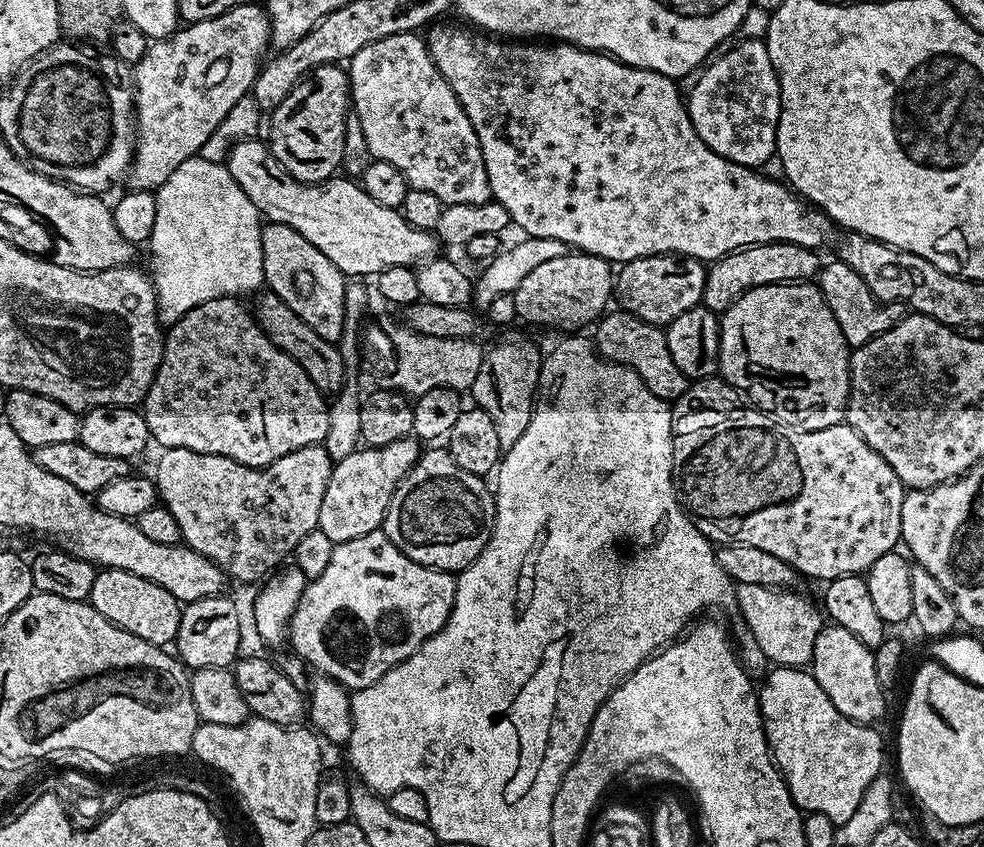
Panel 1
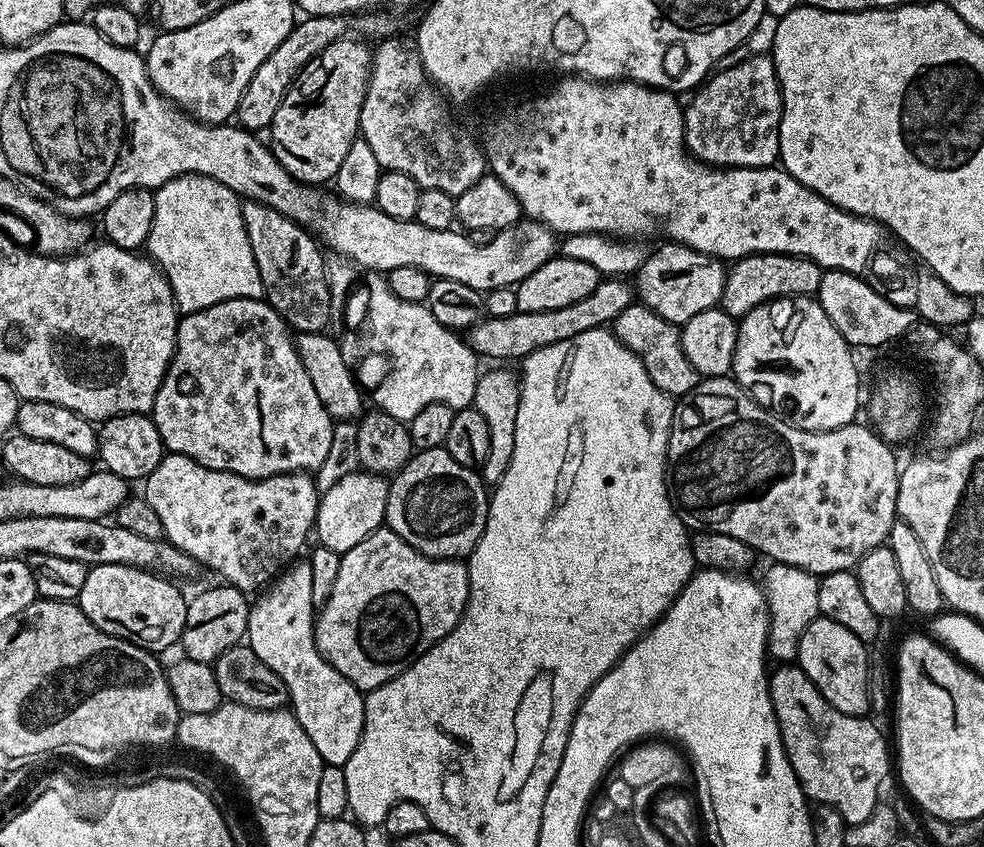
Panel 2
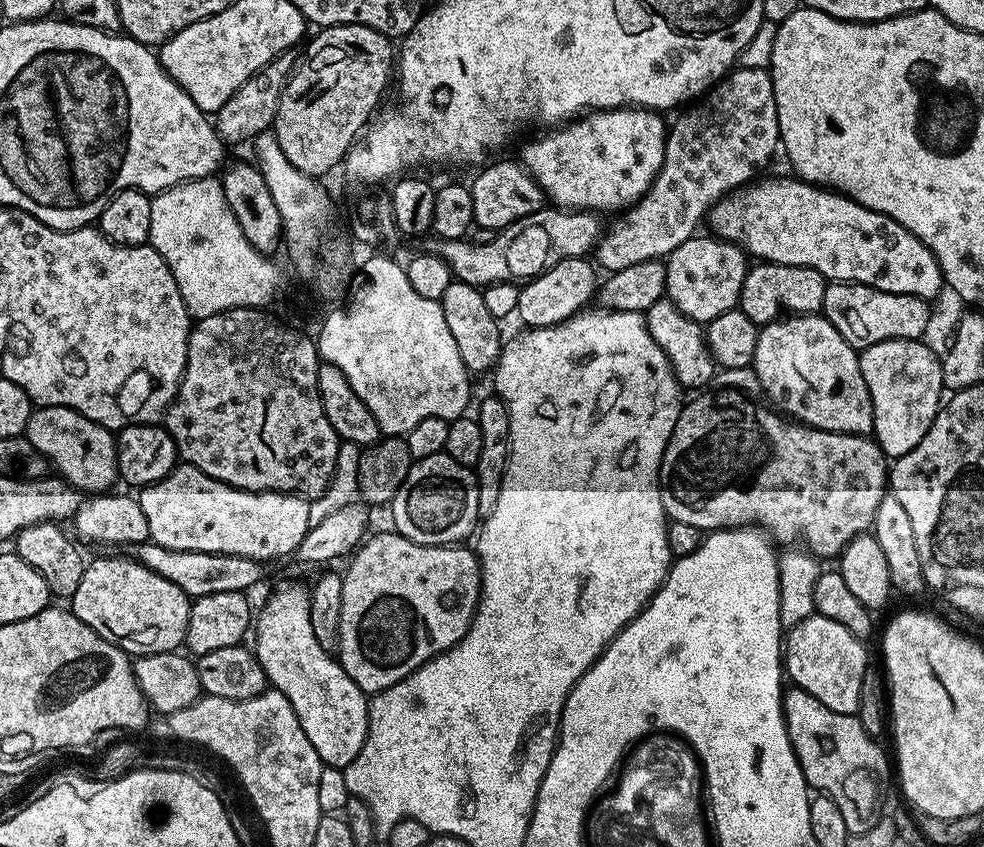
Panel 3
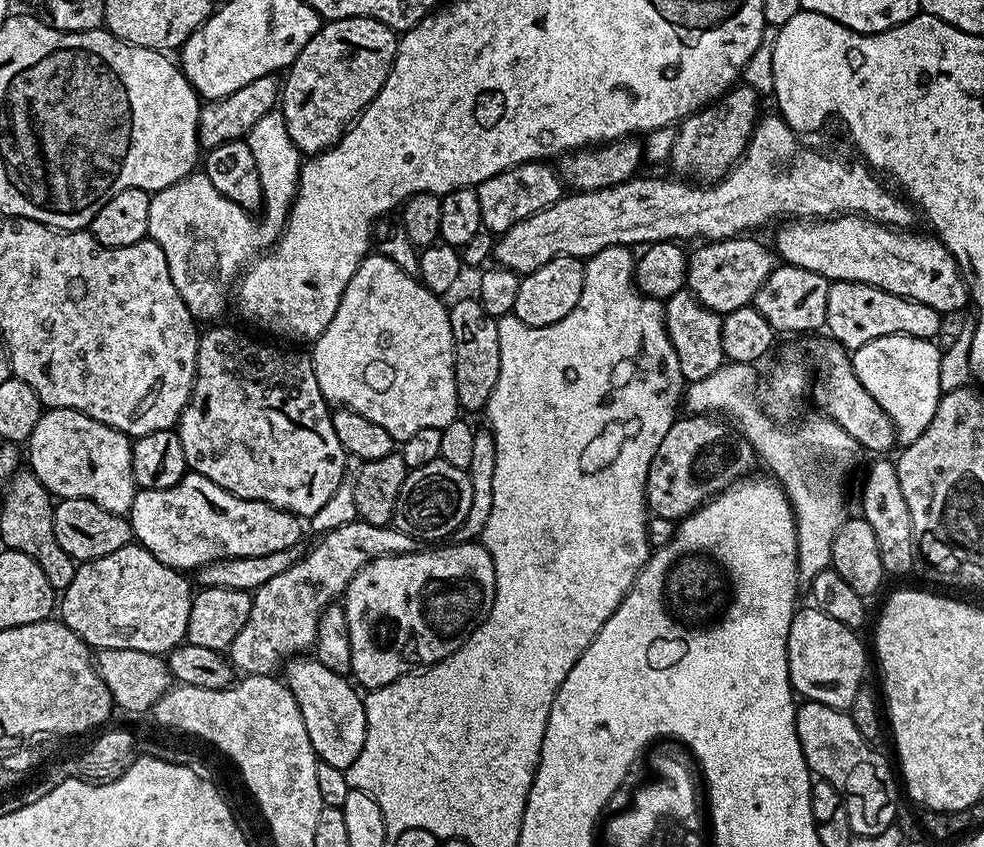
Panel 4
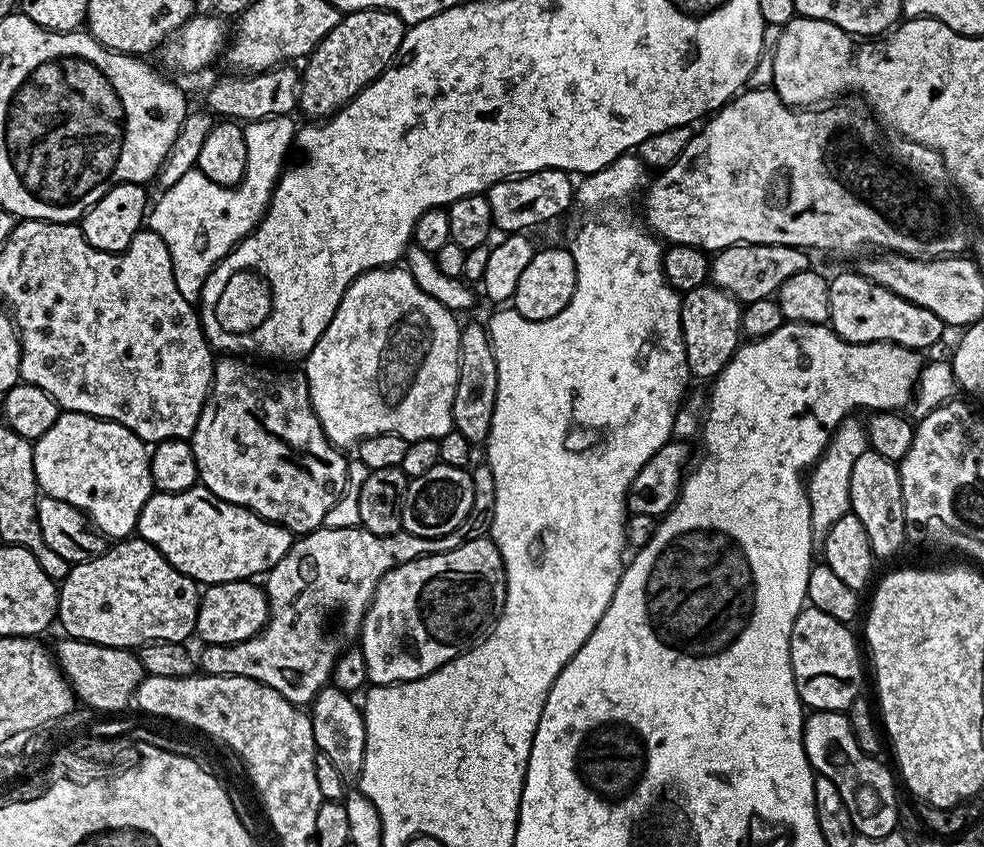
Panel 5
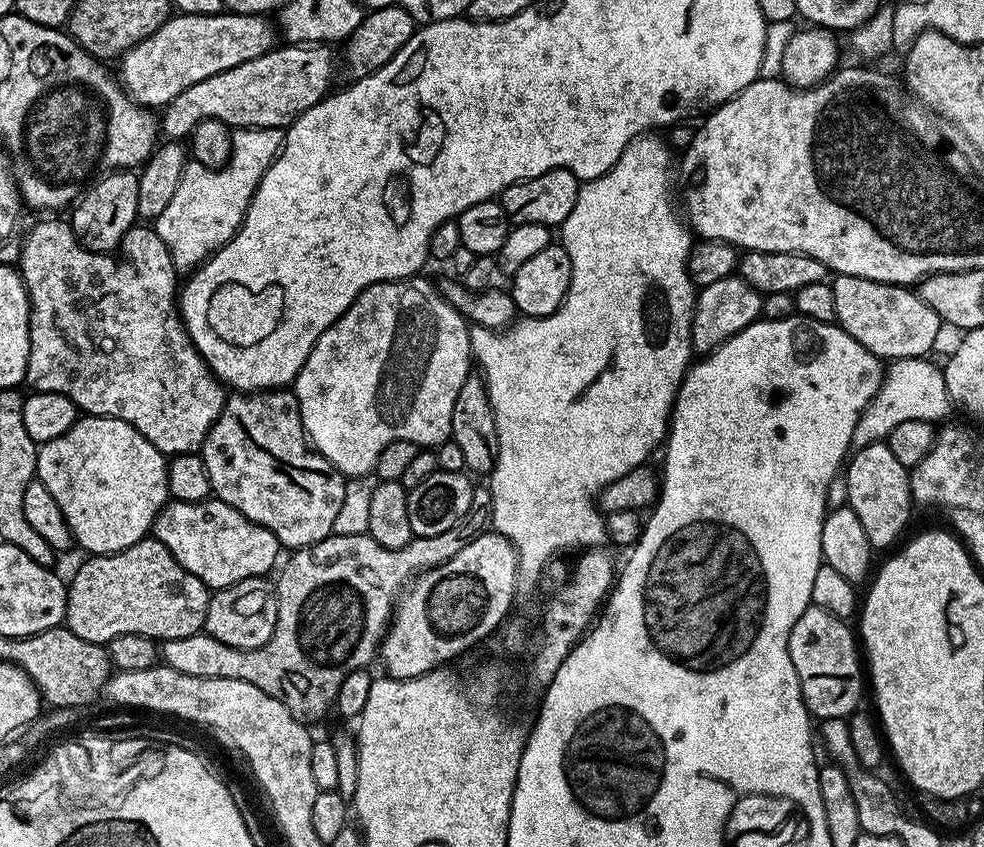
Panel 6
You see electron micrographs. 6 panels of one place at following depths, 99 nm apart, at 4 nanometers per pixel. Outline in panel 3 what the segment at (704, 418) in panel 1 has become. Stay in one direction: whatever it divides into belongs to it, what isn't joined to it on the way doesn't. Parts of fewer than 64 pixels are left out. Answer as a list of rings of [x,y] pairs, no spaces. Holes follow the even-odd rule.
[[[721,387],[720,392],[712,391],[704,390],[693,395],[696,397],[689,404],[687,401],[681,407],[680,417],[670,434],[670,442],[664,451],[664,457],[660,463],[660,493],[662,494],[664,515],[669,520],[686,522],[688,525],[701,530],[759,525],[777,545],[792,546],[799,542],[817,558],[825,558],[824,556],[839,557],[851,540],[871,529],[874,514],[878,514],[878,502],[882,502],[886,489],[889,487],[888,474],[890,471],[886,460],[884,464],[884,452],[879,448],[881,445],[871,435],[855,436],[854,434],[842,434],[841,432],[827,432],[821,428],[810,428],[799,422],[789,422],[783,415],[777,414],[775,411],[772,411],[772,413],[767,412],[764,408],[759,408],[752,401],[755,399],[749,398],[739,390]]]

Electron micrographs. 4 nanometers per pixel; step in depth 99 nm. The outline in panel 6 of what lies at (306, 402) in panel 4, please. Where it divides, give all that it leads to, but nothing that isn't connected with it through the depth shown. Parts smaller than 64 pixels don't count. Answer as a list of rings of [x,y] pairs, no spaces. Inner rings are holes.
[[[269,390],[266,392],[242,392],[229,395],[222,406],[222,414],[218,414],[218,418],[214,422],[210,434],[204,439],[202,455],[204,457],[204,465],[206,466],[206,474],[210,474],[210,482],[212,483],[212,491],[215,499],[234,506],[234,510],[238,510],[243,516],[250,518],[258,526],[266,526],[266,530],[273,532],[278,538],[278,542],[285,549],[295,550],[305,548],[311,544],[322,542],[327,536],[333,535],[332,527],[334,526],[334,520],[344,503],[346,477],[321,452],[317,452],[309,444],[308,437],[304,434],[300,403],[298,402],[295,391]]]

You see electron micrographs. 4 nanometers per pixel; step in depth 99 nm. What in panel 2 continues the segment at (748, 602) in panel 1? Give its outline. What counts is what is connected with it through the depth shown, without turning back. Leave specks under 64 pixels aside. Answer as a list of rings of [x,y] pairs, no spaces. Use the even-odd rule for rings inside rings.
[[[775,562],[767,565],[764,572],[762,587],[764,597],[768,603],[768,651],[767,655],[776,659],[776,662],[795,661],[798,654],[798,642],[816,617],[820,615],[818,610],[818,586],[819,579],[811,572],[802,570],[798,566],[778,564]]]

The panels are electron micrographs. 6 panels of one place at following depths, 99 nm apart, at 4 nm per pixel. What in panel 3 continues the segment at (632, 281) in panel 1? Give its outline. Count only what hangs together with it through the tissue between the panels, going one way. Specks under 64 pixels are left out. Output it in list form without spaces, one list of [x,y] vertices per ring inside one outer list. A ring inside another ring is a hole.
[[[707,235],[692,236],[664,260],[666,298],[674,302],[674,306],[678,306],[682,314],[697,320],[702,326],[718,318],[718,314],[726,314],[726,310],[739,305],[742,282],[746,282],[750,267],[750,260],[744,249],[731,244],[729,240]]]

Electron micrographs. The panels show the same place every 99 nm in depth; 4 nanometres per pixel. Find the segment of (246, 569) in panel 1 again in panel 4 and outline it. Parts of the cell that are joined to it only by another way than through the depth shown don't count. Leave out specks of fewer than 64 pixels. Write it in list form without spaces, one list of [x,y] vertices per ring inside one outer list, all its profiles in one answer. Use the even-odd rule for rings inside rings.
[[[193,471],[166,490],[139,489],[132,500],[130,523],[135,543],[177,570],[195,570],[215,560],[274,554],[274,550],[301,543],[301,517],[266,502],[238,498]]]

